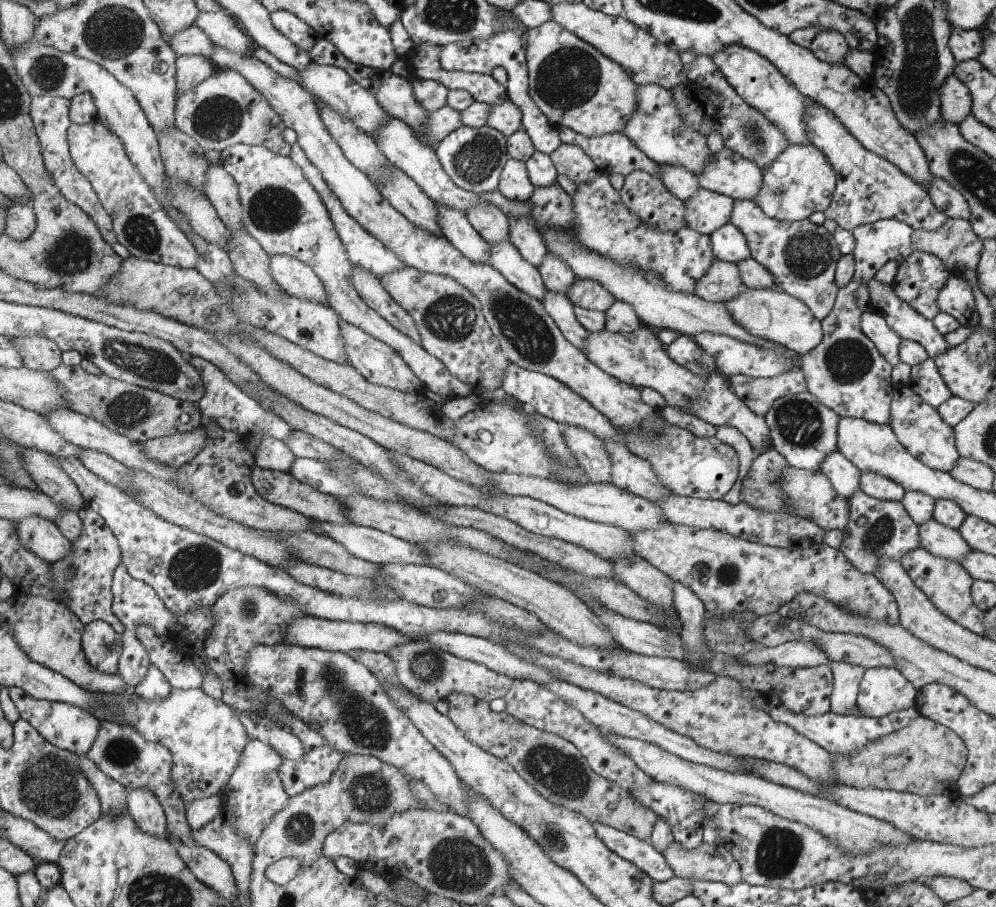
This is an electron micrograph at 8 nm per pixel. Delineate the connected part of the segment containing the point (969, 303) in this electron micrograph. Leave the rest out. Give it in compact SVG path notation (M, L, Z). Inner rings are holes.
M959 273L953 274L938 294L938 308L951 314L960 322L960 327L974 329L979 326L979 316L974 290Z

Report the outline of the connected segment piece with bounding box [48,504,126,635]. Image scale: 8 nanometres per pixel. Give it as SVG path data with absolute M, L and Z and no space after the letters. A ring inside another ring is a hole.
M87 504L79 510L83 519L83 534L74 542L70 542L72 552L62 560L50 564L50 582L56 588L57 600L66 605L85 625L95 620L104 620L119 634L124 634L124 624L114 613L114 591L111 584L114 582L116 568L122 563L123 552L121 545L111 527L100 513ZM74 570L70 578L66 572Z

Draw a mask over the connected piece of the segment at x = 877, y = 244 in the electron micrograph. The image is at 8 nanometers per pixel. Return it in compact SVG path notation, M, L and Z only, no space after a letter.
M886 218L876 220L872 224L866 224L856 227L851 233L854 235L855 247L853 253L852 279L858 284L867 284L867 282L876 276L876 272L890 260L901 263L912 254L912 234L913 228L900 220Z

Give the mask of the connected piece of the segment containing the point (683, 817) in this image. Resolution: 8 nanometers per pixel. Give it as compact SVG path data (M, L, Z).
M652 782L650 788L638 788L635 793L631 793L640 804L644 804L646 808L652 809L652 812L658 814L659 818L664 818L671 825L674 840L678 844L683 844L686 850L694 850L696 846L700 846L703 841L703 822L704 820L704 804L709 801L701 794L688 792L679 786L672 784Z

